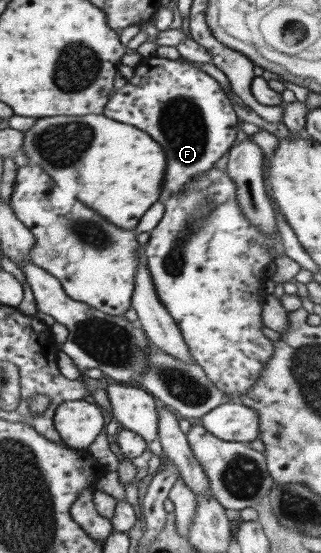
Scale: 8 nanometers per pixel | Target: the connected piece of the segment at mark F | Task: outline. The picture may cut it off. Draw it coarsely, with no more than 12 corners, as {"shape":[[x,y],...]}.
{"shape":[[142,57],[101,114],[145,131],[163,191],[211,169],[237,115],[199,67]]}

